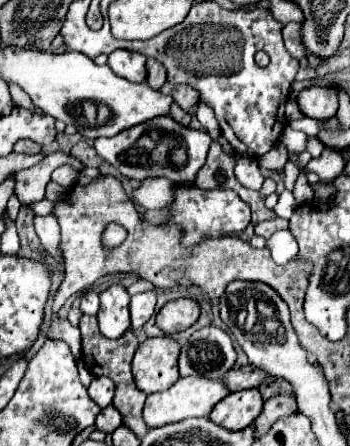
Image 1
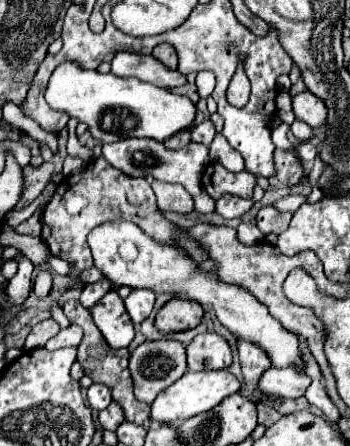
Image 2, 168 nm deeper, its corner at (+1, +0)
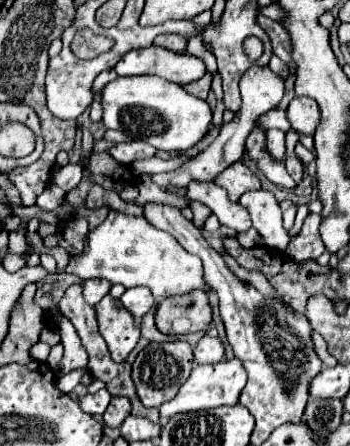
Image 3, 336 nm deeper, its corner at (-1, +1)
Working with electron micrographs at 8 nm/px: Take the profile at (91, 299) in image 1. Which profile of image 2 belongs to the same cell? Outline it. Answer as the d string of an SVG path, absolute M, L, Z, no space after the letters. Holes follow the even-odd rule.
M103 278L103 280L99 280L99 282L93 282L93 284L87 284L87 286L81 290L79 302L81 302L85 308L93 308L111 288L113 288L113 284L111 284L107 278Z

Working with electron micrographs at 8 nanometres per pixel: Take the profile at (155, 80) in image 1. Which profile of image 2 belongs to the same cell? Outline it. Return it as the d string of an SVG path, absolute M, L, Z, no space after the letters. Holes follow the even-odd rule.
M157 44L153 48L153 56L157 60L161 60L163 64L167 64L167 68L171 68L171 70L177 68L177 52L175 52L175 48L171 44Z

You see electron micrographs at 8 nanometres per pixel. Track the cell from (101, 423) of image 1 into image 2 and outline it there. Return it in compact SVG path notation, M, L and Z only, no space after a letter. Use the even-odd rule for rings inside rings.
M111 402L105 410L99 412L99 424L105 428L105 430L117 430L117 426L125 420L125 414L123 414L123 408L117 404L117 402Z

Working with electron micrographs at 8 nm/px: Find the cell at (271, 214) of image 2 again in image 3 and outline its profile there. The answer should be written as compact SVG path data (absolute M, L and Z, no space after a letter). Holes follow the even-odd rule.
M281 201L281 211L283 211L283 227L289 231L295 223L295 213L297 213L297 205L293 201Z

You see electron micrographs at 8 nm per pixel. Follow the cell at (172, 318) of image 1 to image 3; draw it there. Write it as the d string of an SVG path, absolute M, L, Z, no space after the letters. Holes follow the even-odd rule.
M203 291L169 297L157 305L155 325L165 335L185 335L205 331L211 323L211 305Z

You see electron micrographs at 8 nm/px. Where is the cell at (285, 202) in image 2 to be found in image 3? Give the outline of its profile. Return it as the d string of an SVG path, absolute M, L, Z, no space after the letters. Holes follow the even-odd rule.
M250 228L249 231L238 233L237 239L241 246L252 248L256 246L260 240L260 235L255 228Z

